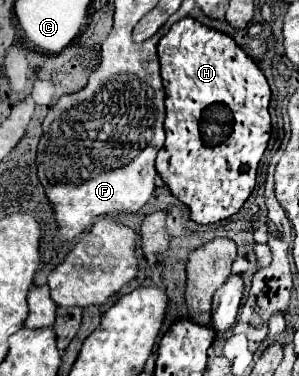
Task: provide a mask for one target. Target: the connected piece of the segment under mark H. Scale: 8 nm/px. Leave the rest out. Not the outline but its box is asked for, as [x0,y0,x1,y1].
[157,18,271,224]

